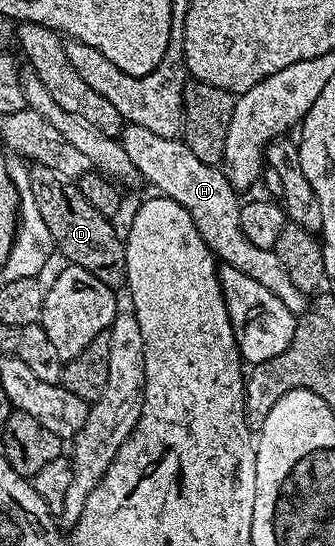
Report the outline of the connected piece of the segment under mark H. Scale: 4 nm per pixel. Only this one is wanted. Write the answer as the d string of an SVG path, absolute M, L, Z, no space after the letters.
M131 123L125 126L120 142L145 182L152 183L159 194L186 207L203 241L211 247L221 262L242 271L248 278L257 280L271 294L278 295L282 303L297 317L305 312L310 304L309 298L291 282L281 257L273 248L260 248L250 243L245 235L241 227L242 205L240 199L237 199L237 190L219 166L206 164L198 159L179 138L155 135L152 131Z

